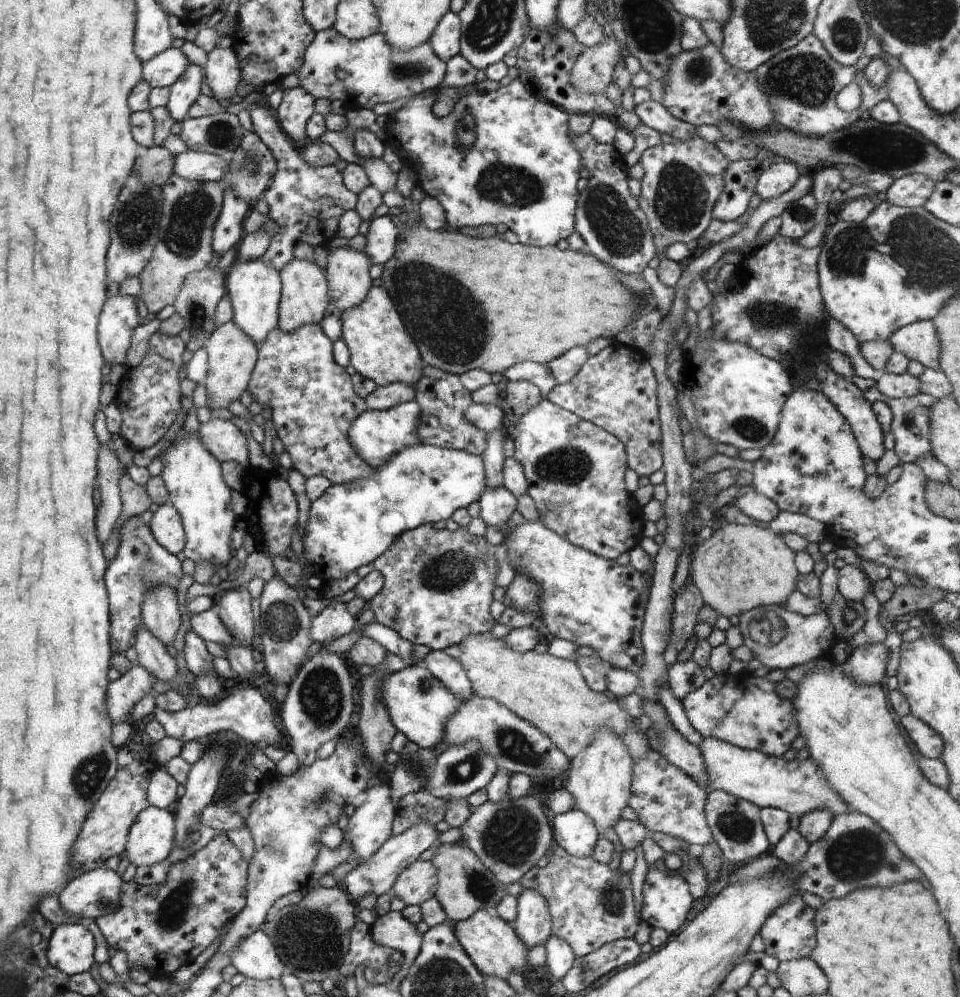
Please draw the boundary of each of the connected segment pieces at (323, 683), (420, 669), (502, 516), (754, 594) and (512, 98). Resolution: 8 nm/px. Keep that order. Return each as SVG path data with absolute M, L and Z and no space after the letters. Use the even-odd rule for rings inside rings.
M324 648L301 666L288 688L280 718L287 736L292 738L292 746L288 750L296 754L300 768L307 767L317 759L317 750L322 744L336 740L346 730L352 720L357 689L352 685L350 672L340 656Z
M418 663L390 673L384 679L382 690L383 701L394 726L407 740L422 748L441 747L448 719L466 702L436 678L424 664Z
M486 488L478 500L481 508L481 519L492 528L502 530L504 538L508 537L513 528L508 526L508 520L517 510L517 498L504 488Z
M748 521L746 524L742 523L728 523L724 524L722 528L713 532L710 538L702 540L702 542L695 542L693 544L694 552L692 552L692 564L691 564L691 575L693 583L700 590L702 598L706 605L711 606L716 612L719 612L721 616L740 616L743 612L755 609L756 607L767 605L767 604L779 604L784 606L784 602L787 598L797 590L796 581L799 575L795 565L795 553L786 546L784 539L772 530L768 526L758 524L753 521Z
M513 79L507 86L491 92L467 91L443 117L433 111L438 92L436 90L424 98L416 96L400 110L388 115L386 128L397 128L394 130L394 138L400 144L397 154L414 172L426 196L437 199L443 206L448 229L504 224L518 236L519 242L528 246L554 246L560 240L566 240L575 231L579 195L576 183L583 168L580 153L570 136L569 113L531 95L520 79ZM466 114L473 116L475 139L467 149L462 149L456 125Z

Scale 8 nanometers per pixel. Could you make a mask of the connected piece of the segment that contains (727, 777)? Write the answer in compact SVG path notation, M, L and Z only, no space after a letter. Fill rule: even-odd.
M706 737L698 748L707 766L709 790L723 790L759 806L760 820L771 844L776 844L791 829L789 814L802 818L812 811L824 809L833 815L852 811L830 786L814 759L787 761L781 755L770 756L762 751L743 749L714 737Z

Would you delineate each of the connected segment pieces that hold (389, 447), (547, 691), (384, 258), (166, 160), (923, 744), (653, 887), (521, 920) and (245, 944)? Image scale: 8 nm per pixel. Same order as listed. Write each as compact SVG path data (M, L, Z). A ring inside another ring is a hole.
M415 400L396 405L385 411L368 408L352 421L348 431L349 441L361 459L376 469L385 465L403 448L421 444L420 423L420 407Z
M488 634L471 635L461 643L462 654L458 658L471 682L474 695L494 699L516 716L533 724L544 733L569 759L584 751L605 727L610 729L626 745L633 764L644 759L647 752L652 750L647 735L634 725L633 717L625 711L617 699L610 700L606 694L594 692L584 680L575 660L561 659L549 652L538 654L535 651L517 653L510 650L502 639L492 639Z
M390 214L371 220L364 253L369 256L371 264L388 262L395 253L396 241L399 240L399 229L392 223Z
M152 146L142 149L135 171L143 183L162 188L174 172L175 156L167 148Z
M911 713L900 718L902 726L908 732L908 736L912 738L914 746L918 748L918 752L923 757L931 759L940 759L943 751L944 741L942 737L925 722L916 718Z
M652 865L643 884L644 900L639 916L654 929L676 932L692 908L694 899L680 871L665 872Z
M524 889L517 898L517 917L512 928L529 946L544 944L551 932L551 914L545 895L534 889Z
M256 931L237 946L232 964L245 977L265 981L280 980L285 966L264 931Z

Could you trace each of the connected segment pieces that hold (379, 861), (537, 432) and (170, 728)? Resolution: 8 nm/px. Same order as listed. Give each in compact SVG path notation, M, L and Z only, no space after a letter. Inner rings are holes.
M426 823L415 824L405 833L398 836L391 836L386 842L371 856L370 860L360 863L355 869L350 871L344 880L342 887L349 894L352 902L365 897L366 895L382 896L382 894L391 894L391 888L394 886L398 875L410 866L424 850L430 846L438 844L439 832L433 826Z
M547 398L540 399L536 406L533 406L530 411L522 416L515 427L514 432L516 433L512 436L515 444L513 458L523 466L523 471L528 481L527 493L534 501L539 514L539 521L544 526L547 526L550 530L553 530L556 534L559 534L564 540L568 540L568 542L571 542L574 546L582 547L583 549L588 550L588 552L607 559L613 559L614 561L616 561L616 558L623 552L628 552L640 544L641 540L644 538L642 531L647 518L644 516L643 507L637 503L631 493L625 490L624 473L629 466L627 465L628 461L625 446L623 445L623 442L620 442L620 439L617 439L606 429L600 428L594 423L580 418L577 414L570 412L561 406L555 405Z
M230 688L229 694L220 701L202 700L196 705L184 707L181 711L169 713L155 707L154 718L162 725L167 736L186 742L210 736L216 732L236 732L239 738L250 743L250 747L260 747L277 742L281 733L274 726L272 708L262 694L253 688Z

